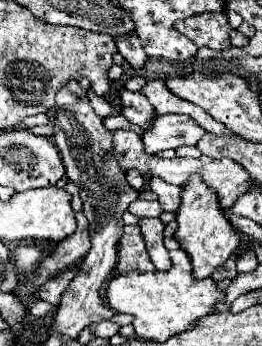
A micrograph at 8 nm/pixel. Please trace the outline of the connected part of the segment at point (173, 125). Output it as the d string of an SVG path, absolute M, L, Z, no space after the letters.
M166 114L156 116L152 122L152 128L144 132L142 140L148 154L156 154L168 148L180 148L180 146L196 146L206 130L196 124L190 116L180 114Z

